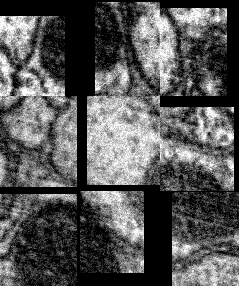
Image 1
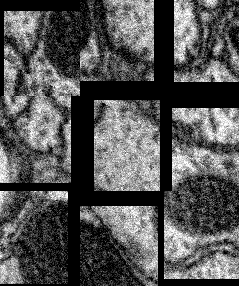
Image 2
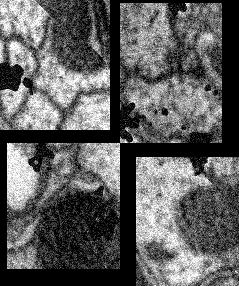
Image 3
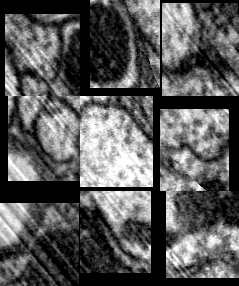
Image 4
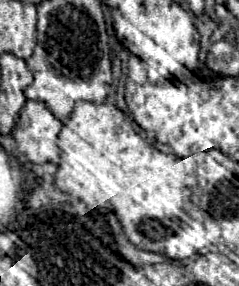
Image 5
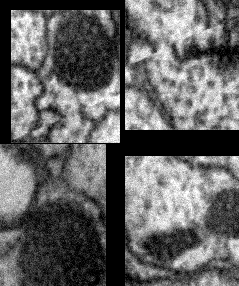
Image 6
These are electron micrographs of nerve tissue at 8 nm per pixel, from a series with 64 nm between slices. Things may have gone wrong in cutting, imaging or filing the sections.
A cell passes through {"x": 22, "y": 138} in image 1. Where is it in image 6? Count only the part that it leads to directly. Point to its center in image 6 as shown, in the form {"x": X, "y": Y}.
{"x": 70, "y": 136}

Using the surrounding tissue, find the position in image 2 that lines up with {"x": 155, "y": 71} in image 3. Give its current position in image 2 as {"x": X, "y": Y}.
{"x": 184, "y": 58}

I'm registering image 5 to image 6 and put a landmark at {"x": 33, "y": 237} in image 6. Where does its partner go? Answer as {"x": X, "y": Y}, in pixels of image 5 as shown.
{"x": 27, "y": 244}

